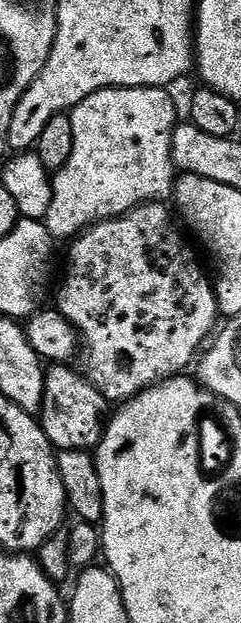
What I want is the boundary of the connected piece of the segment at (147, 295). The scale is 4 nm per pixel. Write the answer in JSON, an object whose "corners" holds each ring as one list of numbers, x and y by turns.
{"corners":[[163,203,139,205,121,217,114,217,111,221,97,222,90,229,84,229,78,237,70,242,71,250,67,253,67,274,64,275,63,286,59,289,57,308,60,315,70,325,75,326,75,331,81,338,81,361,83,357,83,365,81,364,82,372,85,374,87,380,93,382,106,395,108,402,111,403,122,403,134,397,140,389,166,378,168,375,179,375,187,371,187,368,191,365,191,360,193,360,193,365,196,358,200,356,205,342,216,332,217,324,215,325,215,320,220,320,221,317,219,300,215,298,215,287,212,278,210,276,207,278,206,271,199,266,199,261,195,258,195,253,191,250,190,243,183,238,184,230,177,224,172,210,170,208,167,210,167,207]]}

